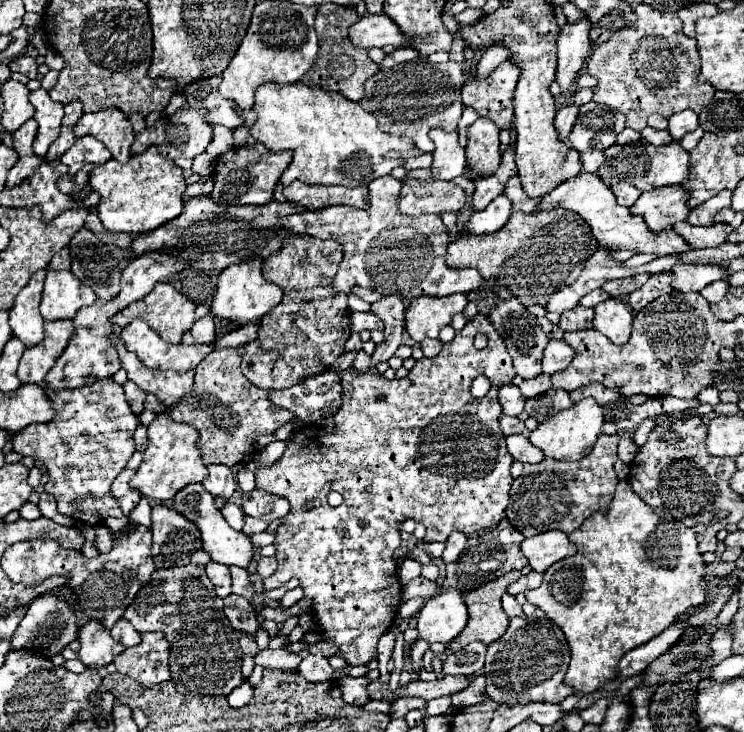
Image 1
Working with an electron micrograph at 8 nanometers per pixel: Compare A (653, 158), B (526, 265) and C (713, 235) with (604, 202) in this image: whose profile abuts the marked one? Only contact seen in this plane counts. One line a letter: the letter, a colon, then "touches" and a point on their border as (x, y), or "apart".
A: touches (603, 181)
B: touches (578, 215)
C: touches (681, 237)

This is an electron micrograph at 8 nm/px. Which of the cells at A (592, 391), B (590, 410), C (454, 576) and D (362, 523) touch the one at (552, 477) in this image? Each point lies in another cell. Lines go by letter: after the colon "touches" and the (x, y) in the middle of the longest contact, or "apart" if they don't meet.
A: apart
B: touches (576, 460)
C: touches (514, 528)
D: touches (508, 497)

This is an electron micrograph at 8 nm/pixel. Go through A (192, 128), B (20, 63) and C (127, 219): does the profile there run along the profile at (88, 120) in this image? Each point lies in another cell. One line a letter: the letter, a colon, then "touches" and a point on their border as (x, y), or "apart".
A: touches (130, 144)
B: apart
C: touches (120, 162)

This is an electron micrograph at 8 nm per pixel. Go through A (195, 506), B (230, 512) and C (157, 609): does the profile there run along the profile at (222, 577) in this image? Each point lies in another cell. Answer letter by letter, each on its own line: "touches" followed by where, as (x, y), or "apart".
A: touches (220, 563)
B: apart
C: touches (212, 583)

